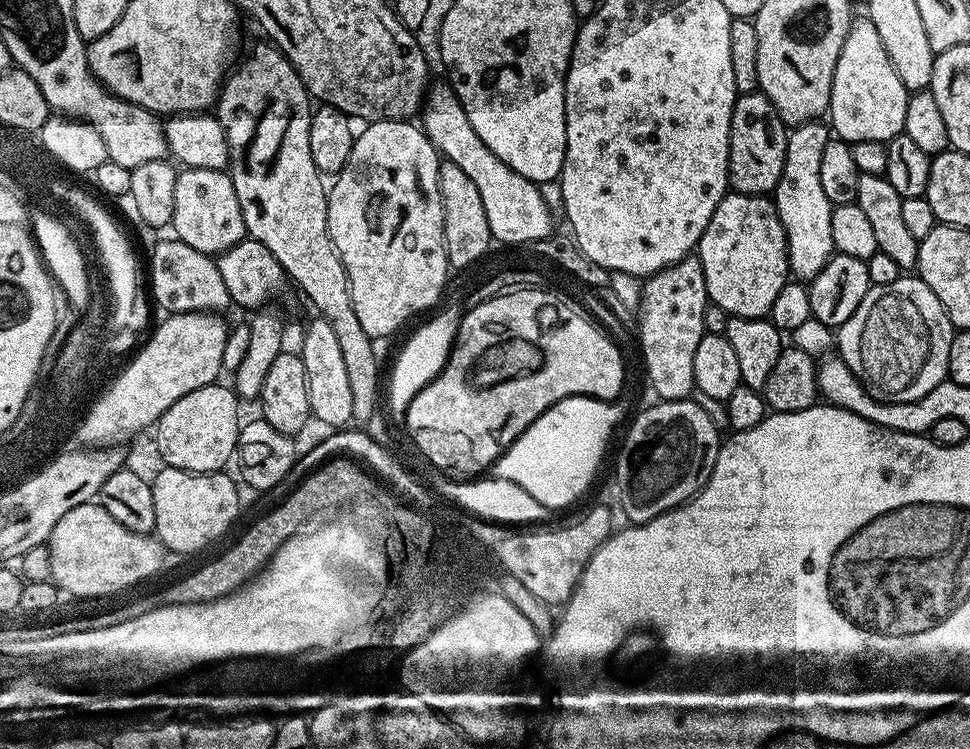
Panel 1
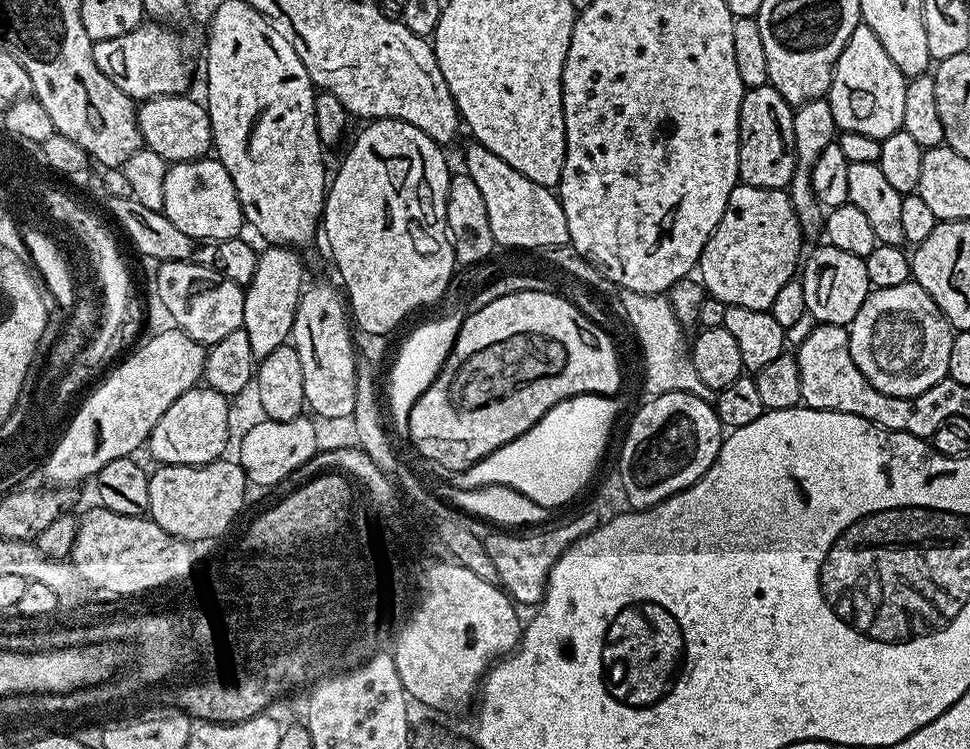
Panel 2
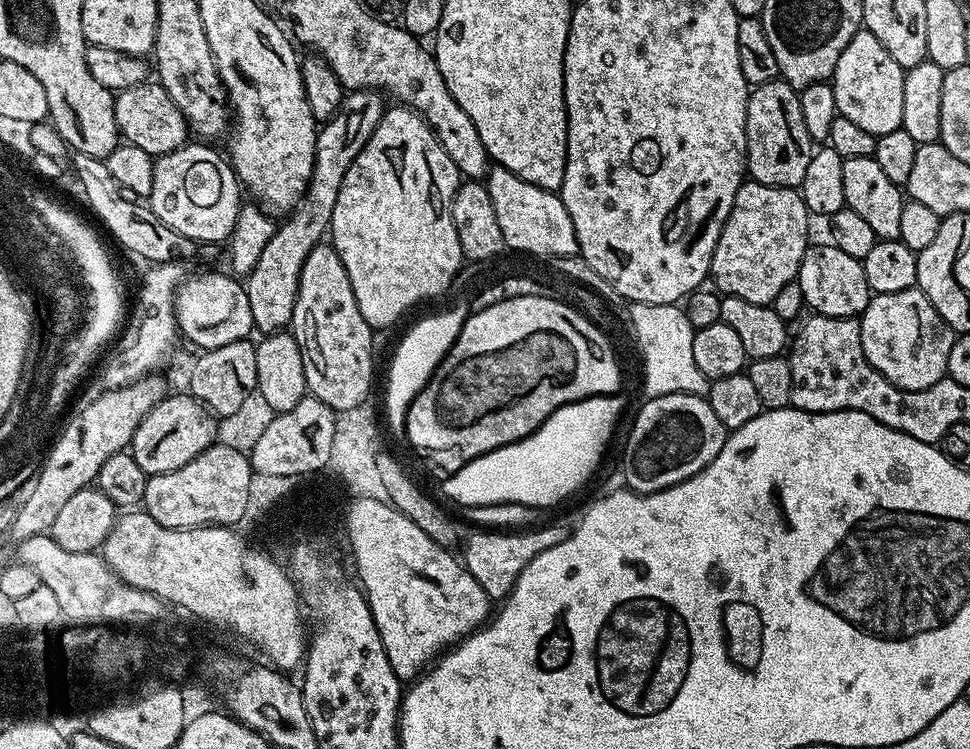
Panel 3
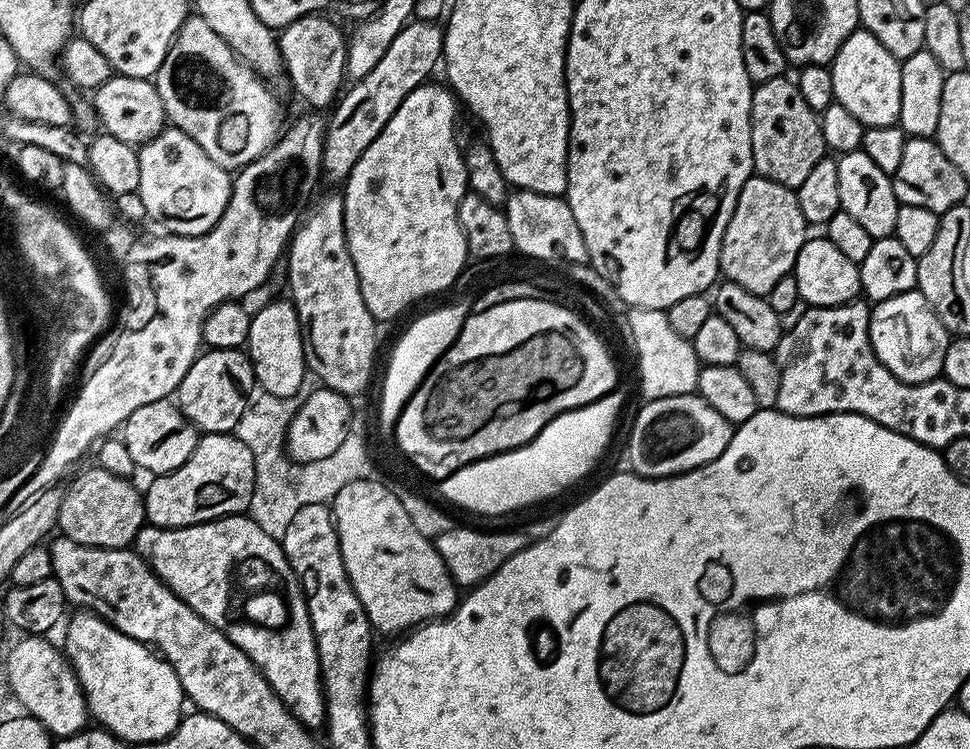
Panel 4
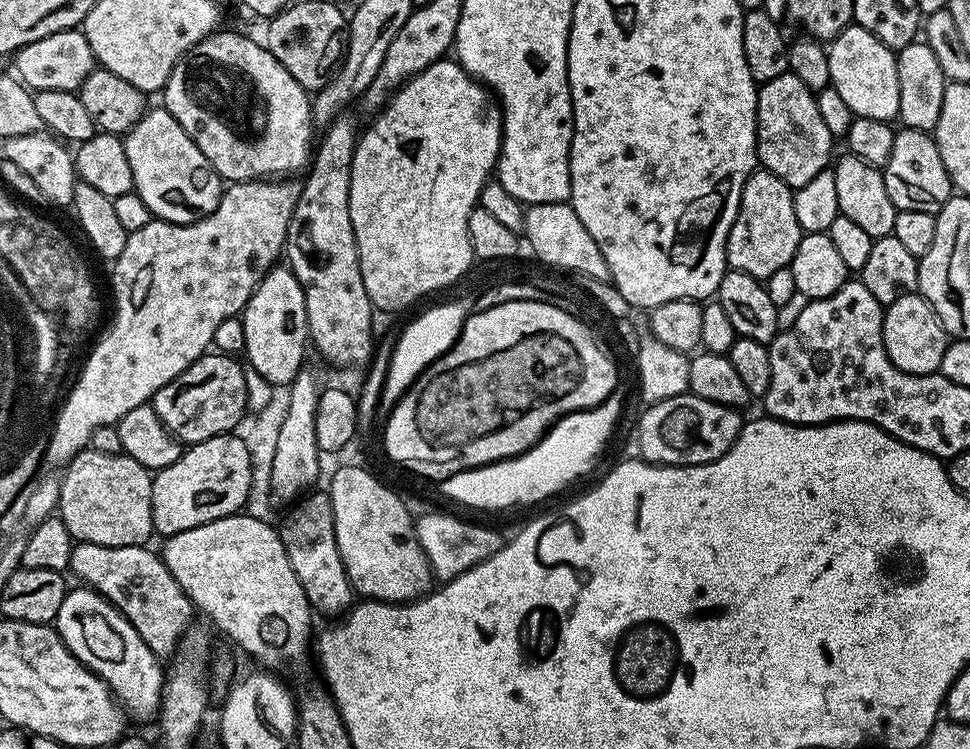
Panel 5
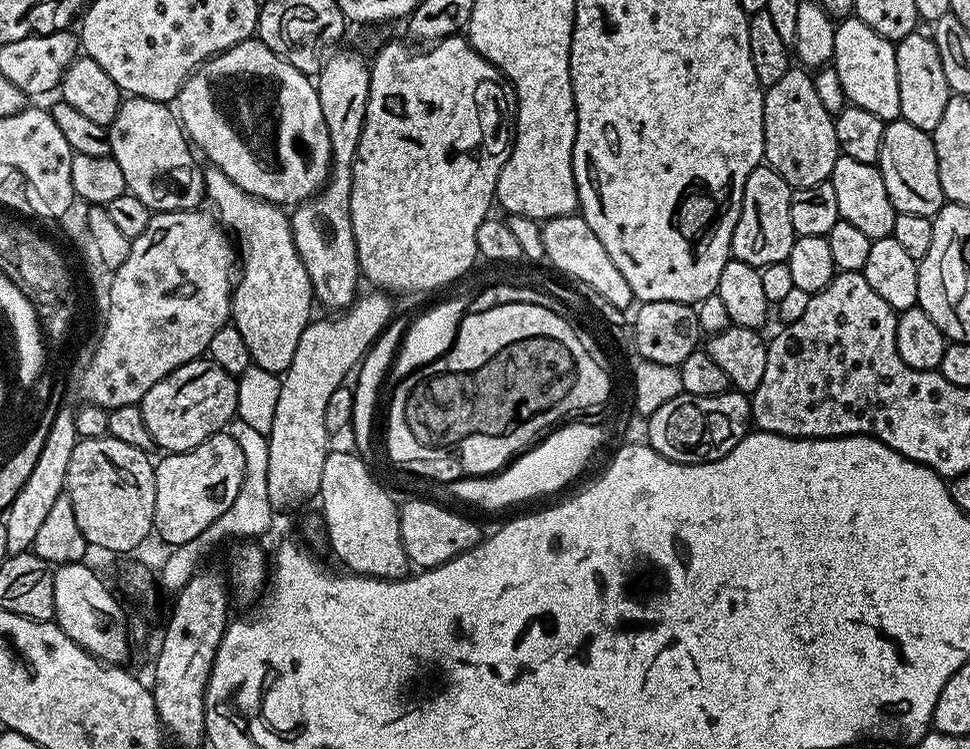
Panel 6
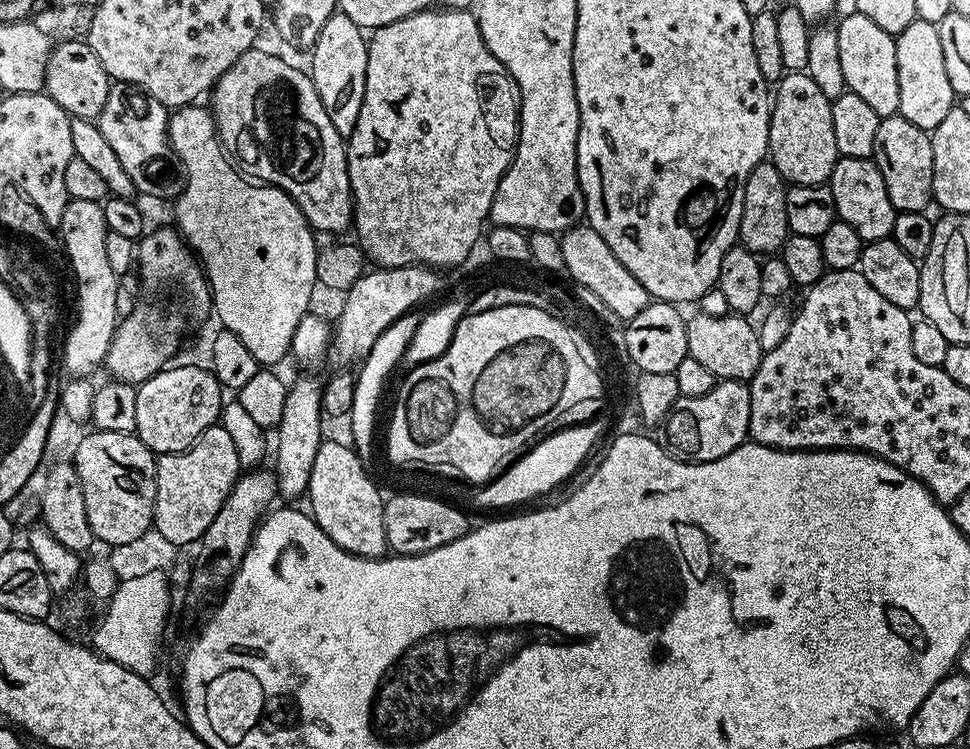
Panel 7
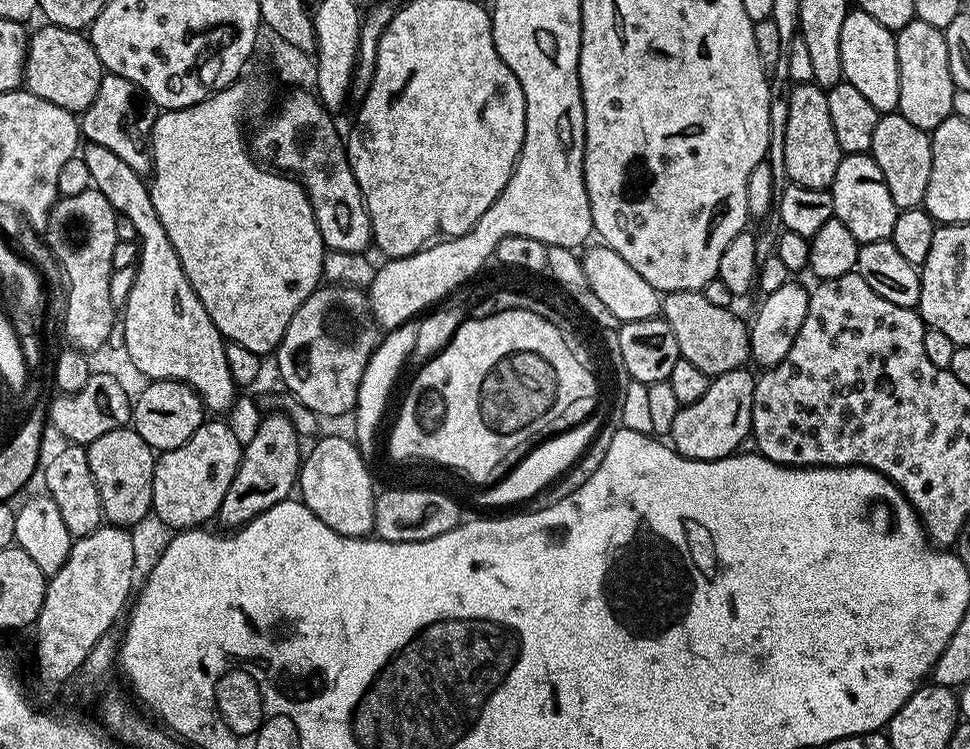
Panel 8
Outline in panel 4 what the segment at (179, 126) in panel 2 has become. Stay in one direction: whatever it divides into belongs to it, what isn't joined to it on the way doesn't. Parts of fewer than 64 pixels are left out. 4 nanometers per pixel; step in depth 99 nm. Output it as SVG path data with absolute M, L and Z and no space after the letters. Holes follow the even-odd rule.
M114 74L106 82L99 84L91 96L90 103L95 119L104 127L101 129L122 142L133 146L145 144L166 127L162 98L158 98L158 90L152 80Z

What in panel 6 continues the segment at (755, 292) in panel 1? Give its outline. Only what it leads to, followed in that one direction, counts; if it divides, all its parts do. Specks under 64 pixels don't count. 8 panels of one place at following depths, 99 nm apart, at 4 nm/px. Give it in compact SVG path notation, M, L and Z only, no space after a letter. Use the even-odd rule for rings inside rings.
M761 162L746 178L742 210L732 235L731 255L750 266L761 269L783 264L796 241L794 226L790 226L790 198L794 189L767 163Z

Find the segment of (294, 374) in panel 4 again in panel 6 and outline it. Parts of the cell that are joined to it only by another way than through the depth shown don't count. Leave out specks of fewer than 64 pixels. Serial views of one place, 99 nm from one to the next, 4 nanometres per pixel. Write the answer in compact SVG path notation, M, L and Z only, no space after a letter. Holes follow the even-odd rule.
M211 166L204 168L204 190L210 204L212 200L211 207L219 223L229 233L240 232L238 256L242 261L242 268L244 264L244 273L241 274L240 280L238 276L232 289L231 323L236 325L238 334L242 334L242 339L246 341L246 350L250 350L253 365L261 367L262 370L283 374L290 366L290 358L294 358L294 350L298 347L298 338L302 338L302 330L306 330L314 316L312 283L294 246L289 213L281 205L246 194L246 190L234 186L234 182L230 182L230 178L222 174L222 170Z

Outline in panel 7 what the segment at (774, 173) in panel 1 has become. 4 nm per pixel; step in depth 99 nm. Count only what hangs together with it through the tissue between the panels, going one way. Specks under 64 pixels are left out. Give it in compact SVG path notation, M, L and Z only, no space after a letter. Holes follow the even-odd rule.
M788 72L778 81L771 101L768 156L770 162L792 186L798 184L827 185L840 156L838 142L834 142L834 114L832 101L818 90L808 73Z

